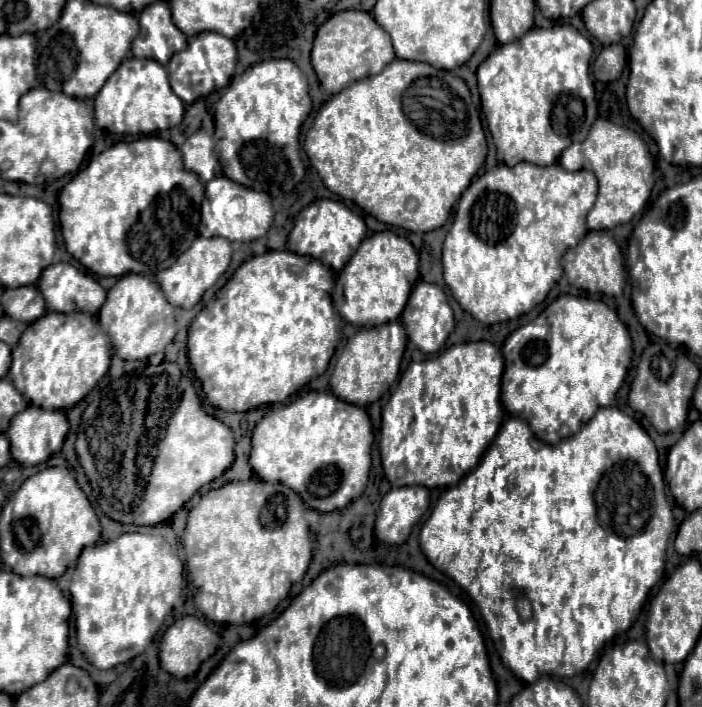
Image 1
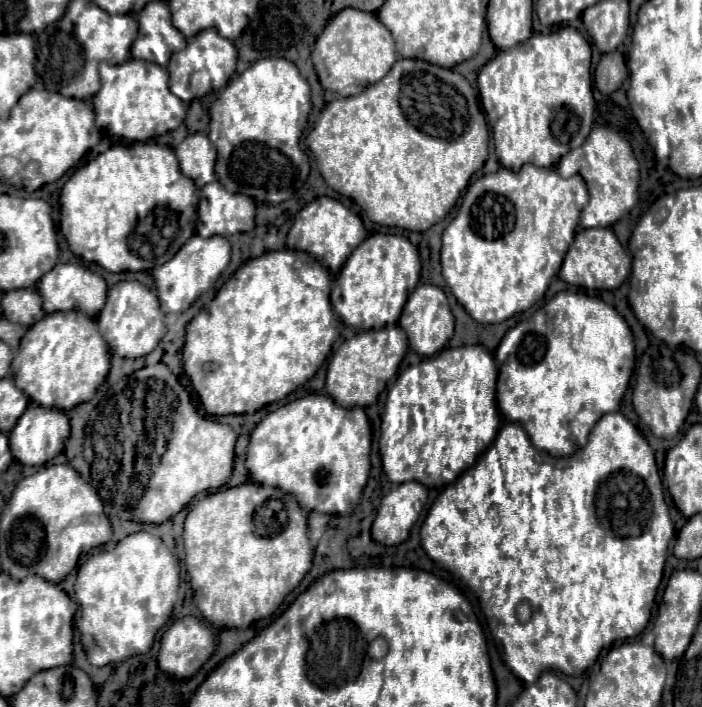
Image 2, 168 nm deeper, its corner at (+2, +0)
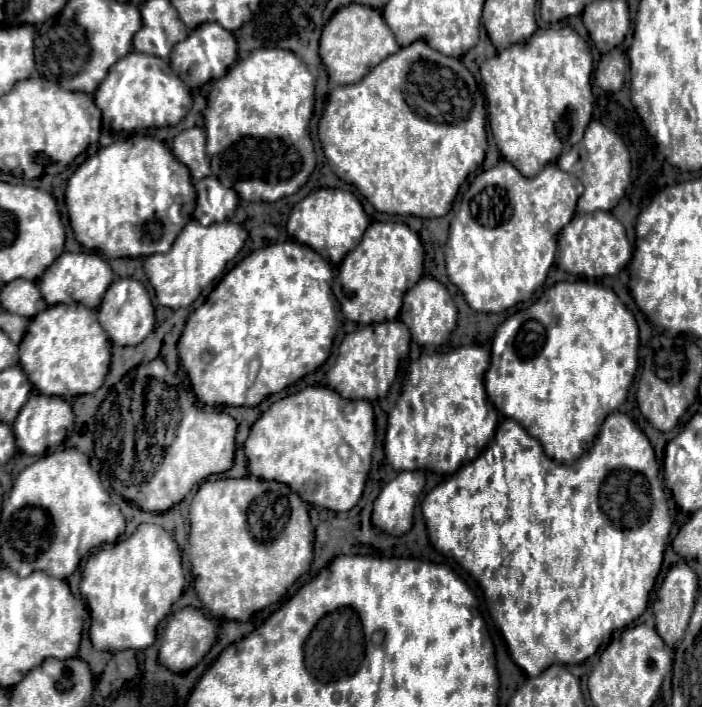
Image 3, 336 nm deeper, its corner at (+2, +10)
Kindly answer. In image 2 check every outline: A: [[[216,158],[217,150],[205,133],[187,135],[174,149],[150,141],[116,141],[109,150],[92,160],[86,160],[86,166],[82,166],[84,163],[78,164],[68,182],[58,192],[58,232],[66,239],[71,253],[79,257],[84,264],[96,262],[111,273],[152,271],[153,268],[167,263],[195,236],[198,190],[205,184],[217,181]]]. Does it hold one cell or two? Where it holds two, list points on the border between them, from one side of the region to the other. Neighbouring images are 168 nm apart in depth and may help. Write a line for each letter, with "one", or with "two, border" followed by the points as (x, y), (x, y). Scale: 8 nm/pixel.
A: two, border (174, 148), (180, 171), (198, 189)

